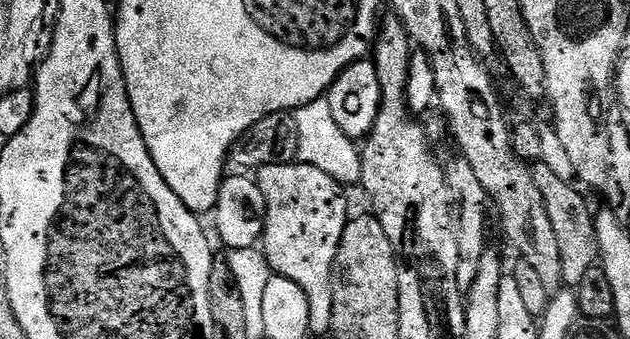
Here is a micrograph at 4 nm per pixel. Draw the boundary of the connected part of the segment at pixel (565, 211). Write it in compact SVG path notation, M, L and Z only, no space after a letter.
M538 162L533 165L534 181L540 186L540 198L544 200L544 210L548 210L548 219L552 222L552 230L556 230L556 243L560 245L560 268L562 283L576 286L584 279L584 274L599 263L598 239L594 225L595 213L590 212L590 204L577 192L571 181L558 177L553 170L548 170Z

